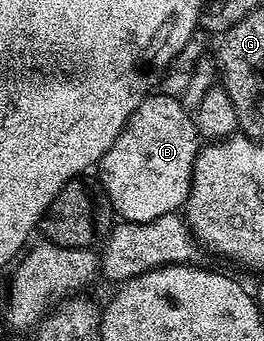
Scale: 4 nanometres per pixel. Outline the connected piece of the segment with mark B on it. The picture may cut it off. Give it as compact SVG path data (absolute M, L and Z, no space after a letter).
M152 93L139 107L133 112L133 116L125 124L125 128L117 136L117 140L113 140L113 144L109 148L109 152L105 152L105 156L97 163L97 177L99 182L105 188L105 192L111 201L111 209L124 222L148 222L149 220L157 220L157 216L165 216L166 214L174 214L182 211L187 205L187 198L191 195L191 177L193 176L193 164L195 157L199 154L201 139L199 131L195 129L194 117L181 104L182 101L178 97L171 97L161 93Z

